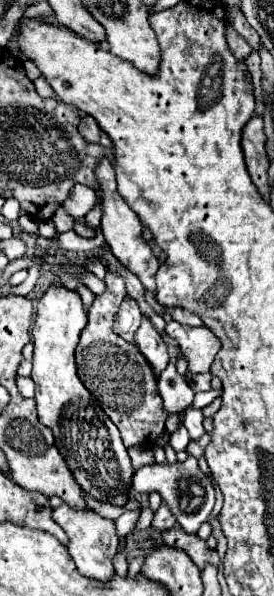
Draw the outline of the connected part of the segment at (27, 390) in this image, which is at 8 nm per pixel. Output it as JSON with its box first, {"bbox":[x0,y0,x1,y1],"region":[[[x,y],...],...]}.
{"bbox":[17,377,35,397],"region":[[[17,377],[17,387],[19,387],[19,393],[23,397],[33,397],[33,391],[35,391],[35,383],[31,377]]]}

